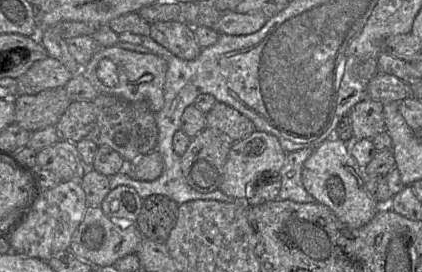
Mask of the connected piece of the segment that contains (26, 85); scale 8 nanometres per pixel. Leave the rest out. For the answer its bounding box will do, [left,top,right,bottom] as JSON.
[16,56,73,95]

